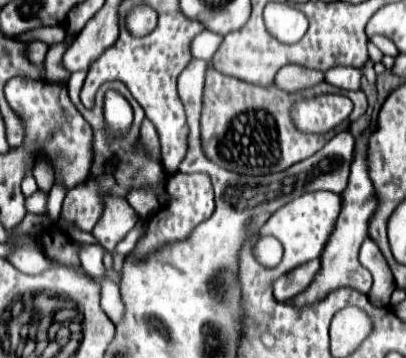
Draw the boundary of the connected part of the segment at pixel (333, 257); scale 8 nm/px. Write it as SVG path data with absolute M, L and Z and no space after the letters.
M357 136L355 138L355 162L351 166L351 174L349 174L349 184L345 188L345 192L341 194L341 212L337 216L335 228L323 248L321 254L321 268L317 272L317 276L313 278L313 282L299 292L295 298L289 298L285 304L291 304L295 308L303 308L303 306L313 306L317 302L321 302L329 292L341 288L341 286L351 286L355 290L361 290L363 294L369 292L371 288L371 274L367 268L363 268L357 260L357 246L361 246L361 242L367 238L367 222L375 210L375 190L373 184L367 178L367 164L365 164L365 150L367 150L367 138Z

